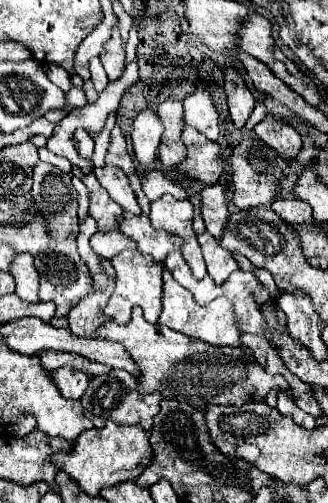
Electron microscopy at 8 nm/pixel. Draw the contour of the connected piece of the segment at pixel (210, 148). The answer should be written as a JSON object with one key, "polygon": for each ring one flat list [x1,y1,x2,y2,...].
{"polygon":[[185,126,183,142,187,146,187,158,177,164,175,170,181,176,191,176,205,184,215,184,223,172,223,160,217,142,205,138,191,126]]}

